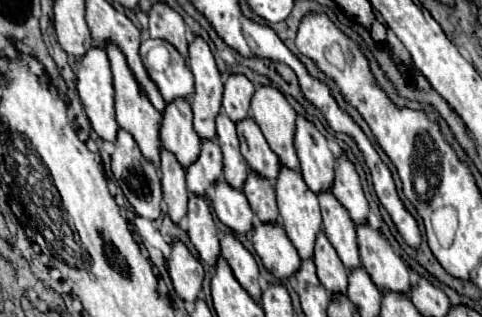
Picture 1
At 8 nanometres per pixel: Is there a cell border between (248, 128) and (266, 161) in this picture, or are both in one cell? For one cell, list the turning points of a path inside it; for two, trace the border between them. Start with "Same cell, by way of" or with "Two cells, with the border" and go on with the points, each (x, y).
Same cell, by way of (267, 155)

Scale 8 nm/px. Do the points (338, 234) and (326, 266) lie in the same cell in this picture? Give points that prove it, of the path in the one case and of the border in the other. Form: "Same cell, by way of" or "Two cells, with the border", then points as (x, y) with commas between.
Two cells, with the border (322, 228), (325, 230), (328, 242), (331, 242), (331, 245), (335, 247), (340, 262), (343, 262), (343, 265), (348, 270)

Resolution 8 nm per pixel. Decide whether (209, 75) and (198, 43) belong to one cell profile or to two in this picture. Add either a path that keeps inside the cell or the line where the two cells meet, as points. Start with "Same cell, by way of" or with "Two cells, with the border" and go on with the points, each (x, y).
Same cell, by way of (205, 58)

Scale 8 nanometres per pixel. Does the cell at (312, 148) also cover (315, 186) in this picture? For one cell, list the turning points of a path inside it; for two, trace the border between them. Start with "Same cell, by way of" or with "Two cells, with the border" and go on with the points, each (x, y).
Same cell, by way of (323, 171)

